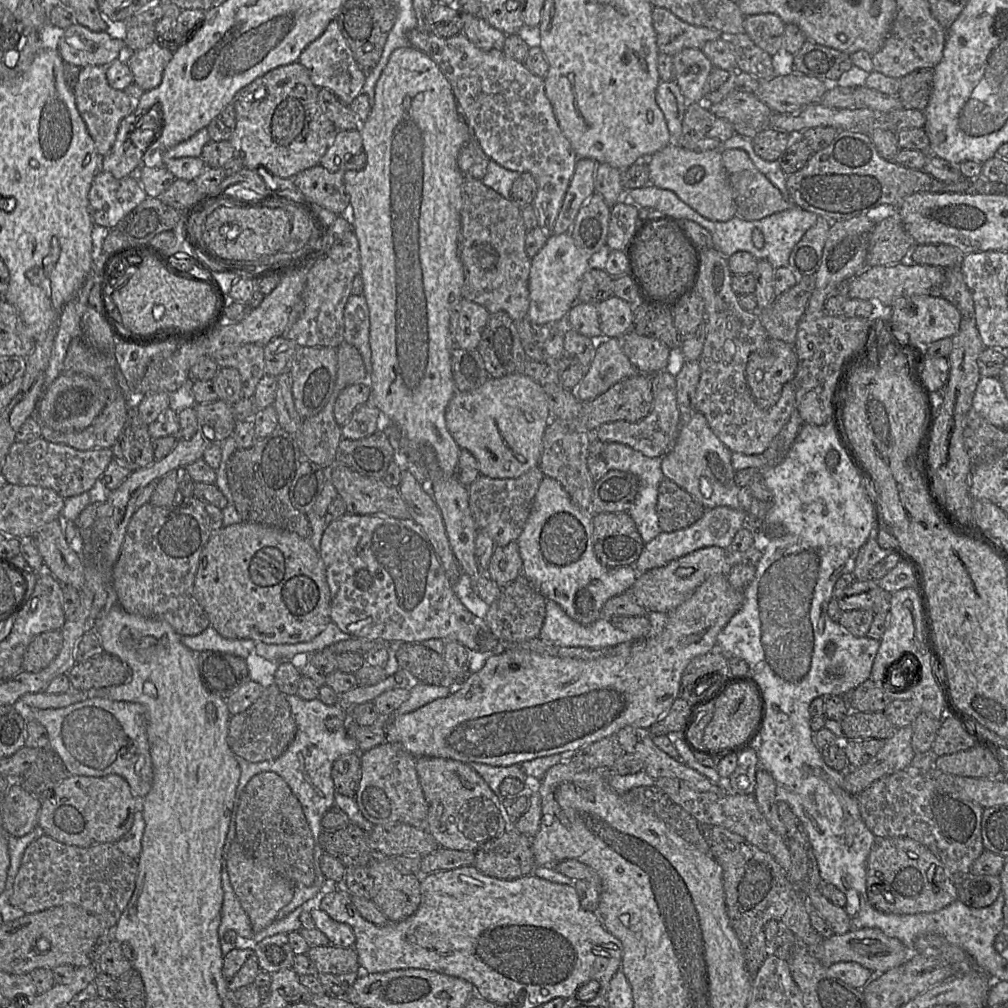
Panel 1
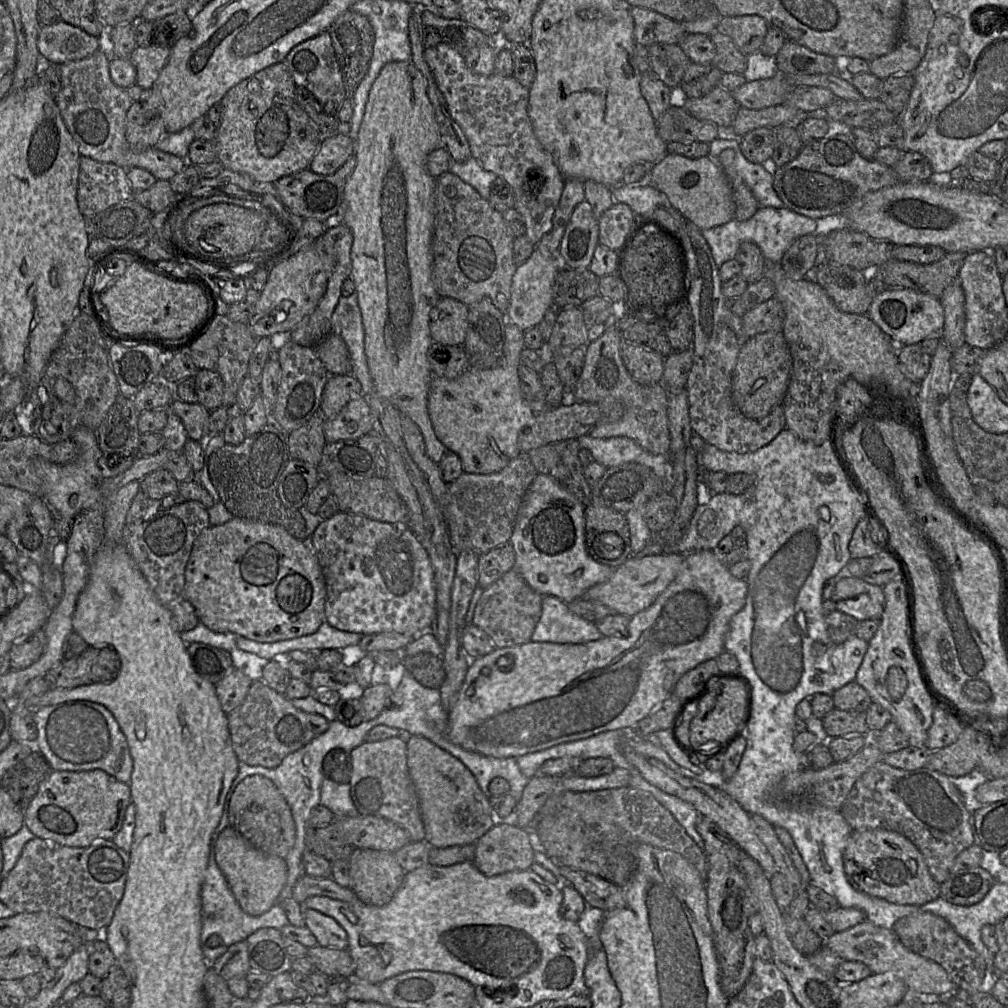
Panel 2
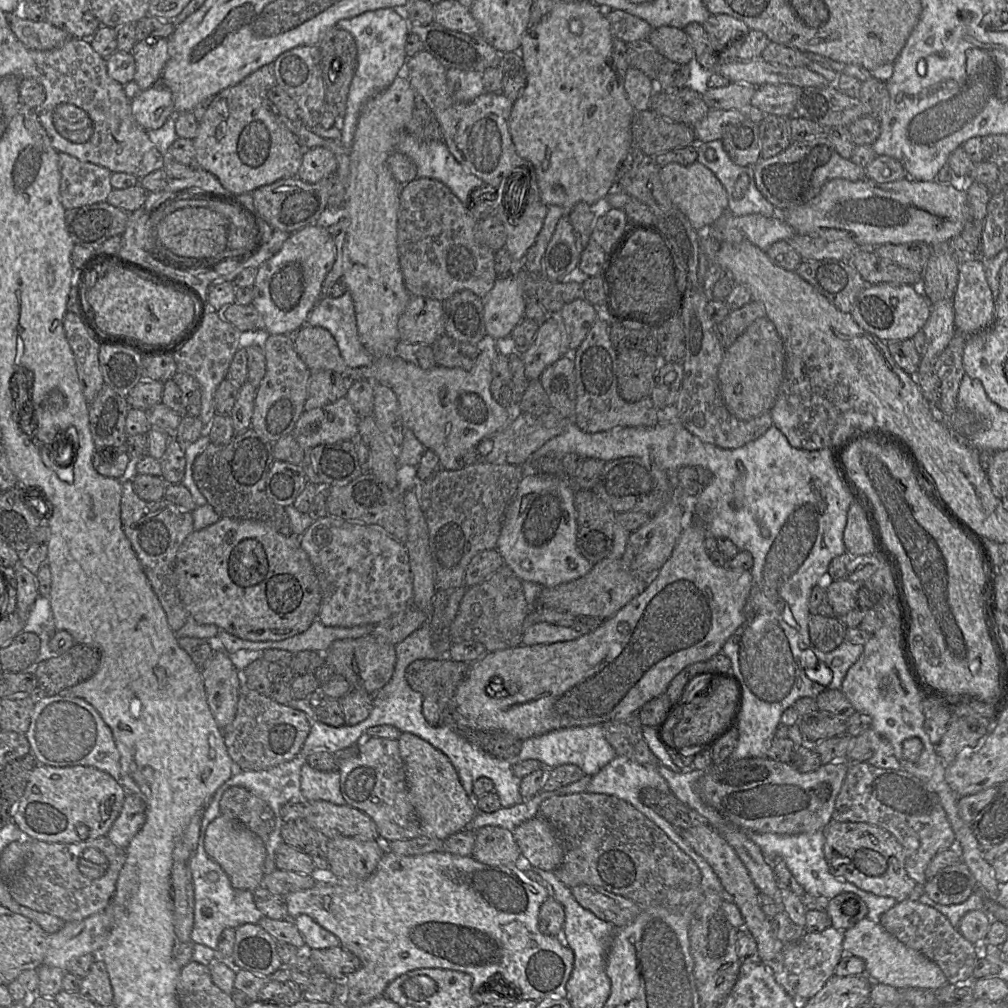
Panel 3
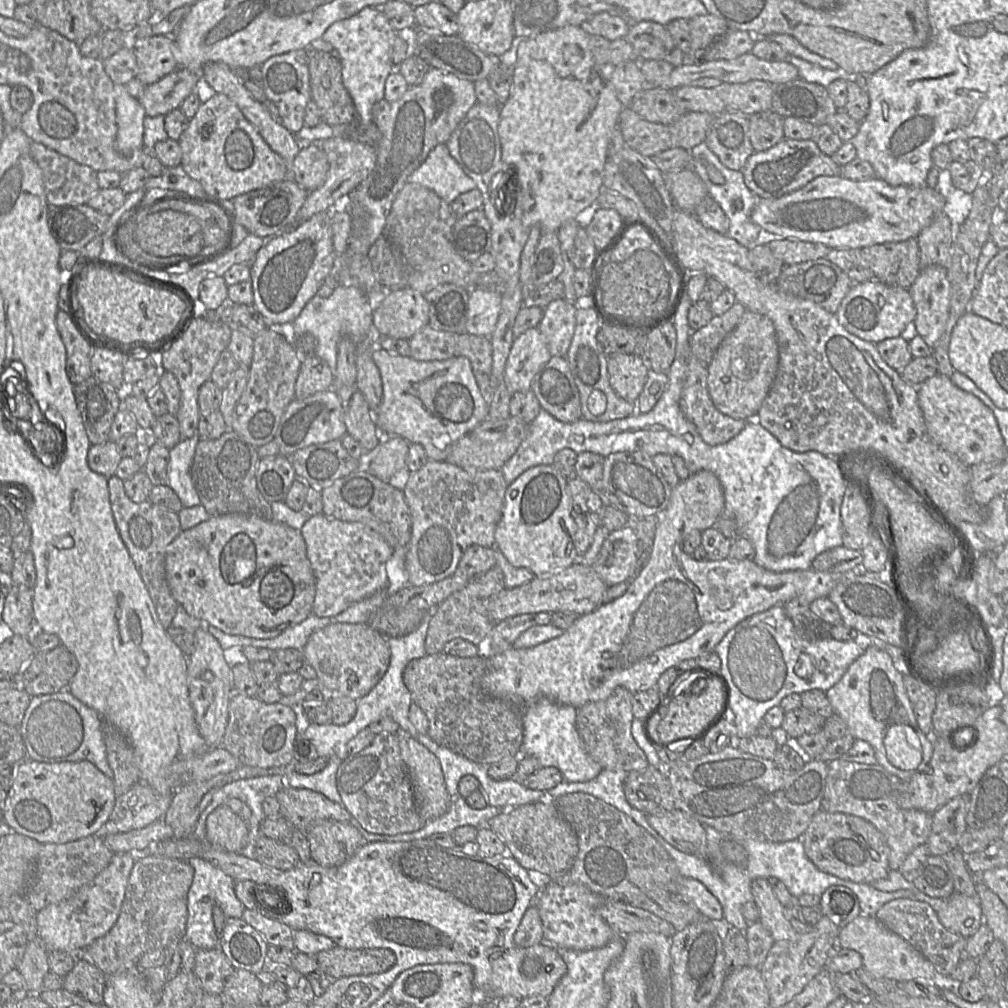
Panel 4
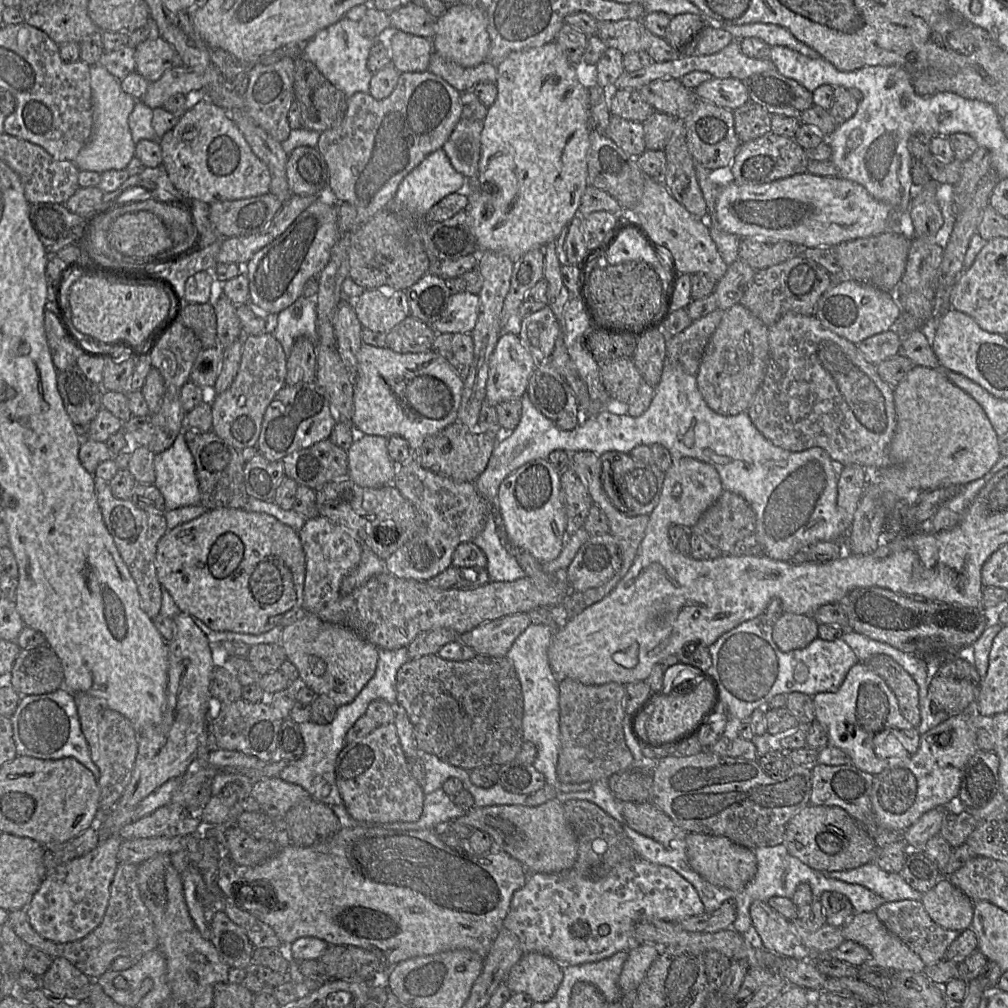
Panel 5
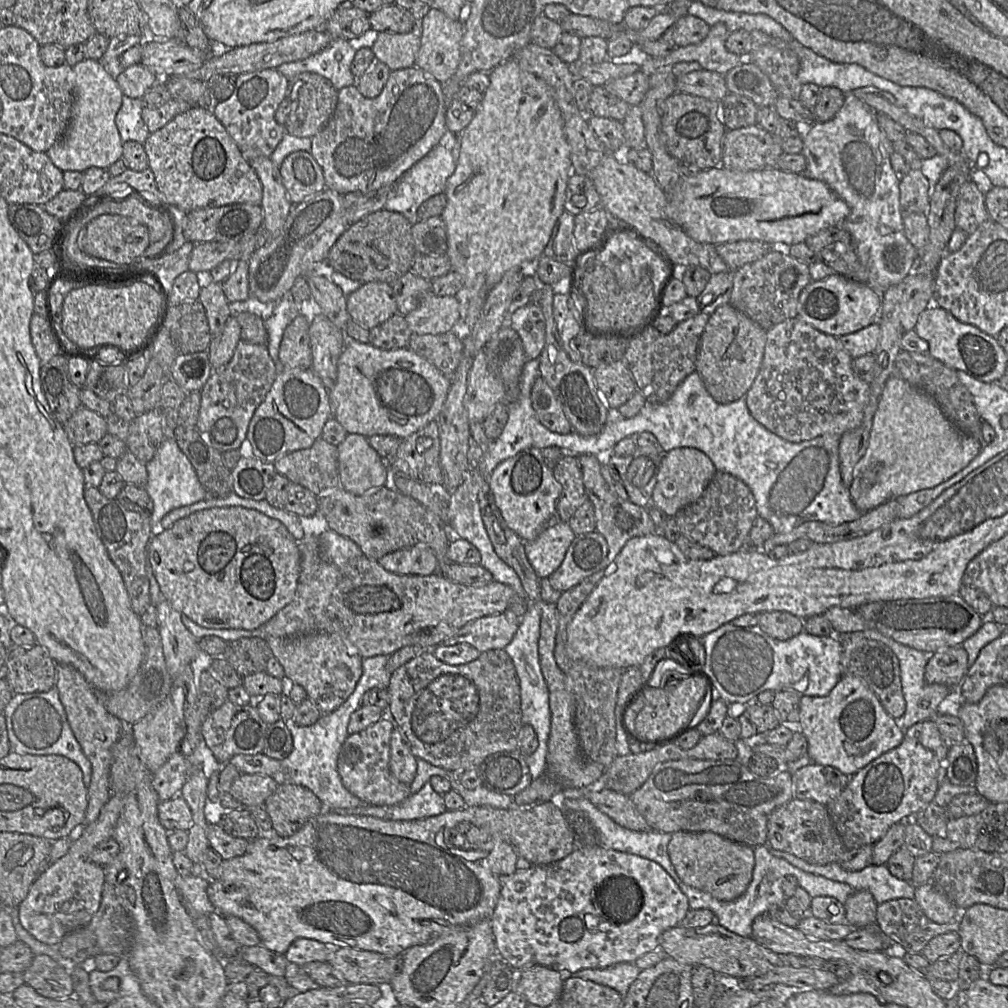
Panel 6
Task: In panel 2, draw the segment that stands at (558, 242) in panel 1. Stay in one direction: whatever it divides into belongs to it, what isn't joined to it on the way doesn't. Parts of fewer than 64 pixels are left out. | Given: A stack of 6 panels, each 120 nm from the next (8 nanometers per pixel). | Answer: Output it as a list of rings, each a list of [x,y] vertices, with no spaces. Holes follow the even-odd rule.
[[[535,249],[531,256],[521,265],[517,266],[512,278],[509,306],[504,314],[507,323],[513,323],[522,331],[537,326],[544,317],[545,312],[553,307],[553,288],[558,272],[566,268],[562,257],[557,252],[540,251]]]

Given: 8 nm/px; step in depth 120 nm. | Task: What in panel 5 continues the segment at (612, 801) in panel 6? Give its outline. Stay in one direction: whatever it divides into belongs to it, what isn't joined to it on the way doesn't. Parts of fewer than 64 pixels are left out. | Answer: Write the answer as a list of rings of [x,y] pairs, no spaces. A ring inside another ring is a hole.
[[[621,802],[621,812],[630,828],[666,847],[674,839],[685,839],[689,833],[651,802]]]

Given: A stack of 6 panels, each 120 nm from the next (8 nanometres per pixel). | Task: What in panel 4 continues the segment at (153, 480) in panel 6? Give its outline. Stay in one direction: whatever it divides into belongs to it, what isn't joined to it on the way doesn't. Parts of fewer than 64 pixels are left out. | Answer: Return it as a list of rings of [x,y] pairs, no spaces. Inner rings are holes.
[[[198,433],[194,434],[190,438],[181,440],[169,452],[166,485],[176,493],[184,508],[201,503],[191,478],[191,465],[199,440]]]

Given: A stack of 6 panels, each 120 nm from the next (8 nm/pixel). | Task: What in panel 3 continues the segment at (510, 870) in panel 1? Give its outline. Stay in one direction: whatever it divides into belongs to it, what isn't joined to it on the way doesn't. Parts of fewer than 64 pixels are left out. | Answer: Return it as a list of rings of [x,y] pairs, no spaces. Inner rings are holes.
[[[486,826],[475,832],[476,841],[472,857],[486,865],[514,864],[521,856],[520,849],[511,831]]]

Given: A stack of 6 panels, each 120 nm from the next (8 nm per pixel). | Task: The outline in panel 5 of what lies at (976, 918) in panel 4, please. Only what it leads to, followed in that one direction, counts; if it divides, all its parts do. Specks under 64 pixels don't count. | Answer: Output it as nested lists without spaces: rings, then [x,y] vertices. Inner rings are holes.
[[[942,878],[932,889],[922,894],[920,901],[930,918],[942,928],[962,932],[971,927],[974,902],[948,879]]]

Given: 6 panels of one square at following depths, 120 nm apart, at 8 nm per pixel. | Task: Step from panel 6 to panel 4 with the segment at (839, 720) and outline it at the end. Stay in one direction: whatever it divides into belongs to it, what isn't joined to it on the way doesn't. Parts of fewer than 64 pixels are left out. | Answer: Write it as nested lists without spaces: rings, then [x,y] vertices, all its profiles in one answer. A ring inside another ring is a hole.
[[[871,645],[849,666],[843,677],[825,692],[834,714],[847,725],[849,735],[868,742],[875,753],[877,764],[899,779],[908,779],[916,773],[928,772],[933,754],[931,738],[918,727],[916,717],[908,698],[903,673],[897,668],[892,657],[883,649]]]

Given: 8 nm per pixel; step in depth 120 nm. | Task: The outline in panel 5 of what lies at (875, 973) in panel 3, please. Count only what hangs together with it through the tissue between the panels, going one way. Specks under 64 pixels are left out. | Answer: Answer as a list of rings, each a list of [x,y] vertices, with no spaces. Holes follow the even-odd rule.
[[[874,911],[854,913],[842,928],[842,935],[844,940],[852,940],[867,948],[873,962],[880,967],[895,971],[909,970],[914,973],[923,973],[926,967],[926,964],[914,951],[884,926]]]

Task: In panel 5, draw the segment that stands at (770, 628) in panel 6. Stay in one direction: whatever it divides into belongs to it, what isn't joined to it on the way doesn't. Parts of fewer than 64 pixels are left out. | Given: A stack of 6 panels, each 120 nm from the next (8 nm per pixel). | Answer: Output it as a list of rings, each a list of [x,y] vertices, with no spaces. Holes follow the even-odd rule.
[[[785,612],[773,624],[772,637],[783,652],[801,649],[818,637],[818,626],[813,615]]]

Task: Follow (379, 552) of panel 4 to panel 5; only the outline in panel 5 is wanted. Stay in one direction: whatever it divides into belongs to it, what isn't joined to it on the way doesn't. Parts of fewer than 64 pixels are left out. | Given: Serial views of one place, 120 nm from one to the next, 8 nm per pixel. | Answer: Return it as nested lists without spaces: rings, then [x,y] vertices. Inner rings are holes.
[[[319,515],[306,519],[298,535],[306,561],[303,610],[307,613],[316,613],[341,595],[342,580],[358,565],[362,544],[352,532]]]

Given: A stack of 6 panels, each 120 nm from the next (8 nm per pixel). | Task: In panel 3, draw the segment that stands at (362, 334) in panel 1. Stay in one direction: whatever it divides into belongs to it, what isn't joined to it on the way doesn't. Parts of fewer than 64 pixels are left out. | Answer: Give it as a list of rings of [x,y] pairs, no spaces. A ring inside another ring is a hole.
[[[348,290],[340,297],[321,297],[310,311],[306,324],[322,327],[331,333],[348,368],[366,367],[372,364],[374,357],[362,345],[358,335],[354,304]]]

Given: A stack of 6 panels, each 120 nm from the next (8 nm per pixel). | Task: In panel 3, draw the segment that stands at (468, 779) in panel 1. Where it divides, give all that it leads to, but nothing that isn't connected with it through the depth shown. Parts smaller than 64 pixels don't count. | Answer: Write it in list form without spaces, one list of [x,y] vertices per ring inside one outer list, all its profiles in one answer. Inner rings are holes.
[[[401,733],[398,745],[408,797],[419,818],[421,836],[445,841],[451,835],[467,829],[477,813],[474,796],[466,793],[450,760],[428,742],[411,733]]]

